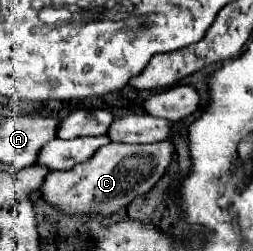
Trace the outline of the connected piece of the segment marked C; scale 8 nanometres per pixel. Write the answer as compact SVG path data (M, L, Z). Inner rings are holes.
M169 139L151 145L109 143L101 147L93 155L93 159L79 163L69 171L51 171L41 187L41 193L45 201L59 207L63 213L109 217L125 209L137 195L143 195L149 189L153 189L153 185L165 175L165 169L173 159L173 153L175 149Z

